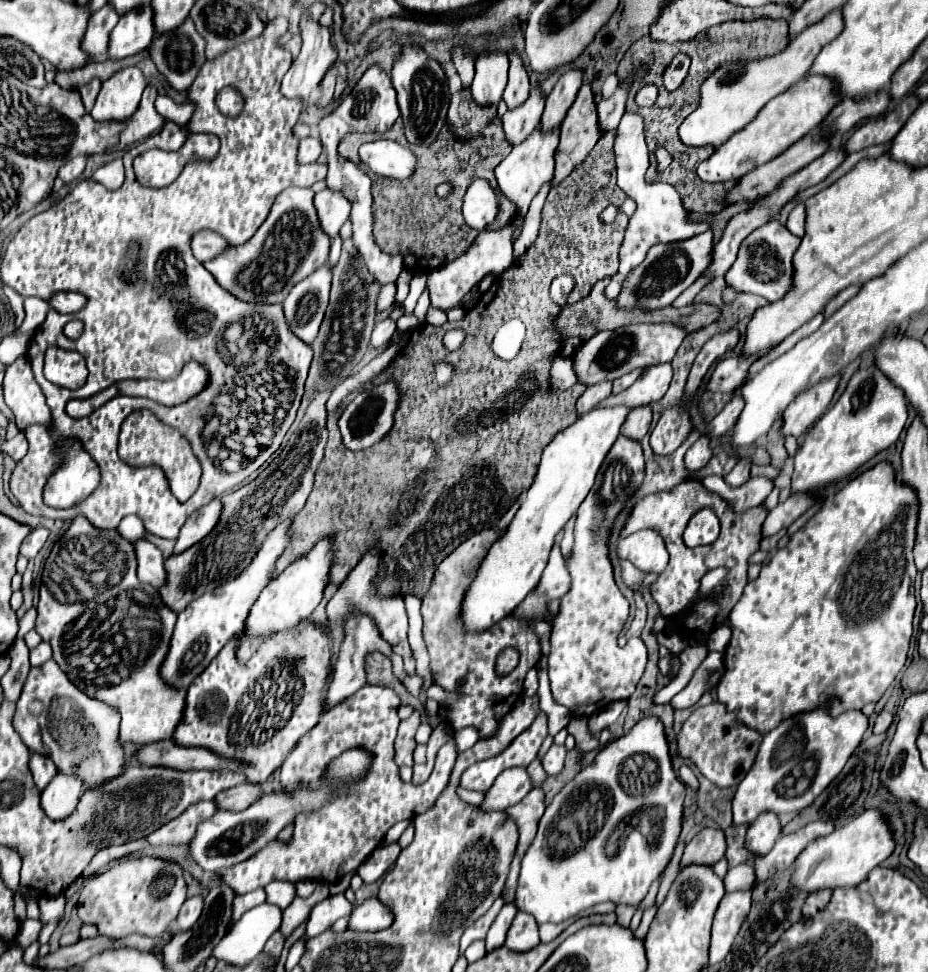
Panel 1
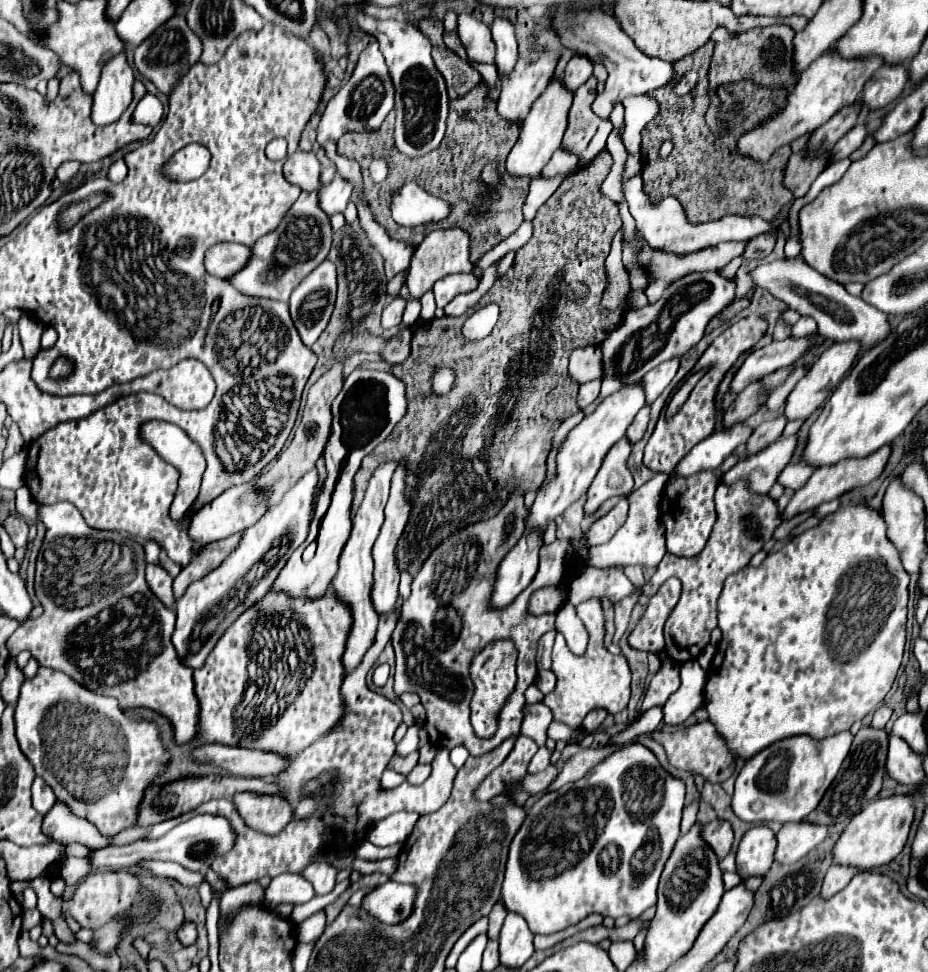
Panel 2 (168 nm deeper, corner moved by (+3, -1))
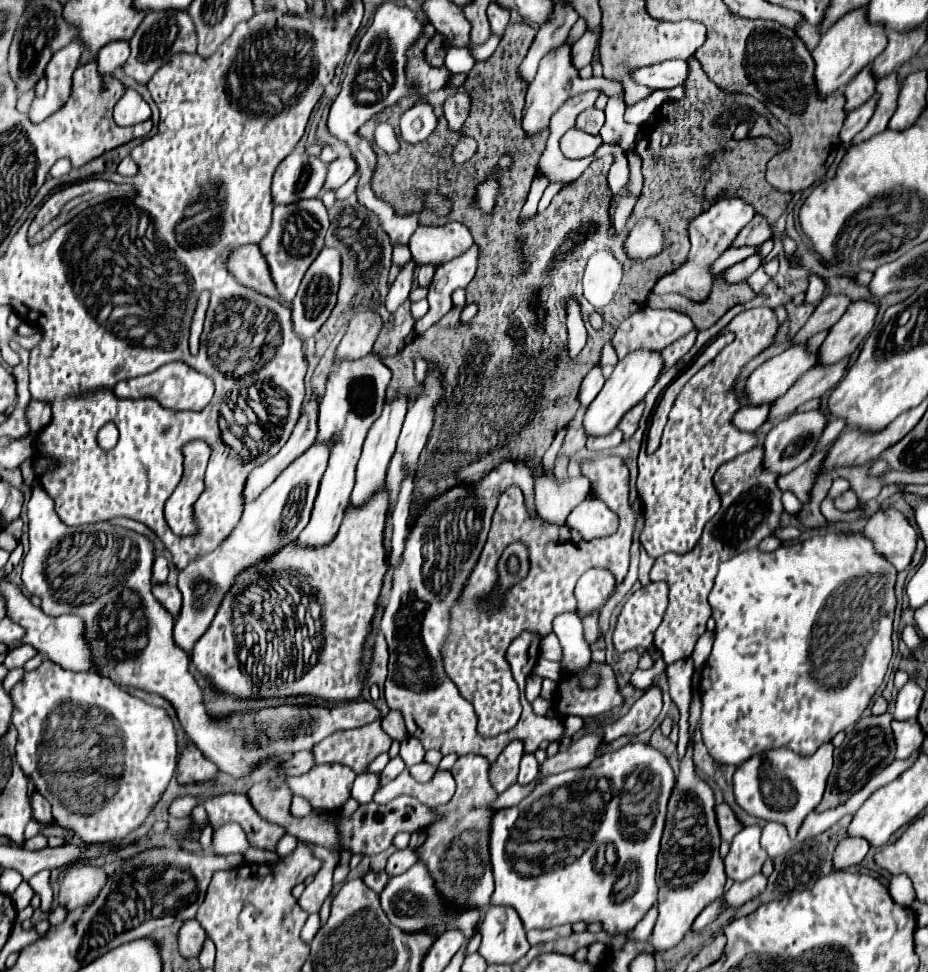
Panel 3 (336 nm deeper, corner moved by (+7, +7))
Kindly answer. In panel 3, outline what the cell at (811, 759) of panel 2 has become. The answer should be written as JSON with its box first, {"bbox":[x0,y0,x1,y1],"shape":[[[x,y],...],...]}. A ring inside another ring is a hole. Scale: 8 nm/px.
{"bbox":[733,743,833,837],"shape":[[[831,743],[819,747],[817,753],[811,757],[801,757],[787,749],[765,751],[765,755],[751,757],[747,763],[737,767],[733,775],[735,799],[747,813],[765,821],[785,825],[789,835],[795,837],[803,819],[821,803],[831,767],[833,767]]]}

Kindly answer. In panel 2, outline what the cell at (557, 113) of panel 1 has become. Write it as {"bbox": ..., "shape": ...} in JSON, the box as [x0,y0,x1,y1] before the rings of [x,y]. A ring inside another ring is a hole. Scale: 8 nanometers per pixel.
{"bbox":[561,55,593,93],"shape":[[[575,55],[567,67],[565,67],[565,73],[563,73],[563,79],[561,83],[565,85],[567,91],[575,93],[593,73],[593,63],[587,59],[587,57],[581,57],[581,55]]]}

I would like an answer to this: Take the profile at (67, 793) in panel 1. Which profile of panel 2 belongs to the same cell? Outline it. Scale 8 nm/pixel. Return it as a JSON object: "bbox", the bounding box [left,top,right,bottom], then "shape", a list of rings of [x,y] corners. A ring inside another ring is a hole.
{"bbox":[43,801,149,849],"shape":[[[55,801],[51,811],[43,817],[43,833],[53,837],[61,845],[83,843],[93,849],[101,849],[109,845],[127,845],[145,837],[147,831],[149,829],[143,829],[143,827],[129,827],[117,833],[115,837],[105,837],[91,821],[77,817],[71,811],[71,807],[67,807],[67,803],[63,801]]]}

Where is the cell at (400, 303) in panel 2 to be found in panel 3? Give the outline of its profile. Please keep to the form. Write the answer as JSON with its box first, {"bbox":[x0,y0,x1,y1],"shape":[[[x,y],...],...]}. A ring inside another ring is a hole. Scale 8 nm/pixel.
{"bbox":[387,259,417,313],"shape":[[[411,259],[407,265],[401,267],[397,279],[393,281],[391,289],[389,289],[389,295],[387,295],[387,309],[393,313],[407,297],[409,297],[409,291],[411,291],[411,285],[413,285],[413,271],[415,271],[417,263]]]}

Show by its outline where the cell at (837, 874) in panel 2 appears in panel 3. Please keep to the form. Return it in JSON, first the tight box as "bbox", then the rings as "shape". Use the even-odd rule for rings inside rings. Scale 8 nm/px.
{"bbox":[833,837,871,869],"shape":[[[845,837],[845,839],[841,839],[837,849],[835,849],[835,857],[833,857],[835,869],[859,865],[863,861],[863,857],[867,855],[869,847],[871,845],[863,837]]]}

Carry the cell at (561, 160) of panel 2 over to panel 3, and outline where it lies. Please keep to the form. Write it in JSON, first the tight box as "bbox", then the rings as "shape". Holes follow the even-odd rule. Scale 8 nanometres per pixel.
{"bbox":[559,127,603,159],"shape":[[[571,127],[559,141],[563,155],[569,159],[585,159],[585,157],[593,155],[601,143],[603,141],[599,135],[589,135],[575,127]]]}

